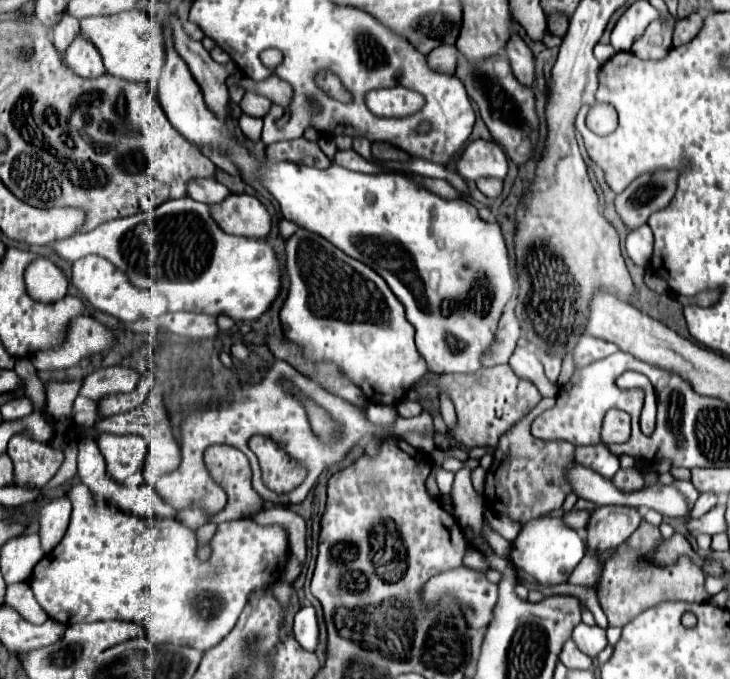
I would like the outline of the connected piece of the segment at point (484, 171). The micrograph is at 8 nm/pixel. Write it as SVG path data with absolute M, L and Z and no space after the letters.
M476 140L466 146L456 168L466 180L472 180L472 182L480 178L504 180L508 172L508 160L506 160L504 150L496 146L496 142Z

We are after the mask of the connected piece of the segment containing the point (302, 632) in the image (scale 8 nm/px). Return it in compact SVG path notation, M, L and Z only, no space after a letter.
M314 606L300 608L300 612L294 616L294 636L300 642L300 646L308 652L316 652L318 648L318 618Z

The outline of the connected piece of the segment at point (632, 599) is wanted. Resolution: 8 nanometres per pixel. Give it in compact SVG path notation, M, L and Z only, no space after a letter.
M642 522L642 526L632 534L628 542L624 542L624 554L620 558L612 558L608 566L604 566L602 578L600 578L600 590L598 598L602 604L604 614L608 616L610 626L626 626L632 622L638 614L642 614L648 608L658 606L660 602L706 602L710 596L704 590L704 572L698 566L692 566L688 558L680 558L676 566L648 566L648 570L632 570L632 558L644 558L652 546L656 546L656 538L660 538L660 532L656 526Z

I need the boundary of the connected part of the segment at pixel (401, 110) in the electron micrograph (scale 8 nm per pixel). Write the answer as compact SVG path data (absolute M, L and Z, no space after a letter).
M384 88L384 90L372 90L366 94L366 104L376 116L408 116L420 110L424 106L424 98L408 88Z

